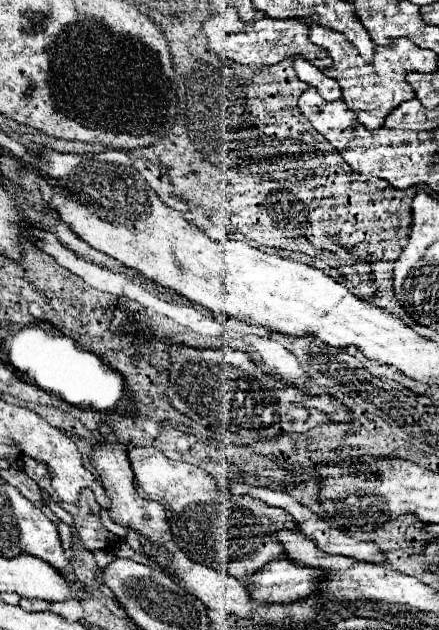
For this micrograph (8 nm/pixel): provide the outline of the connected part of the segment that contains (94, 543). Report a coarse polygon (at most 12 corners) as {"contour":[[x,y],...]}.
{"contour":[[91,490],[76,503],[61,502],[90,552],[116,542],[102,526]]}

